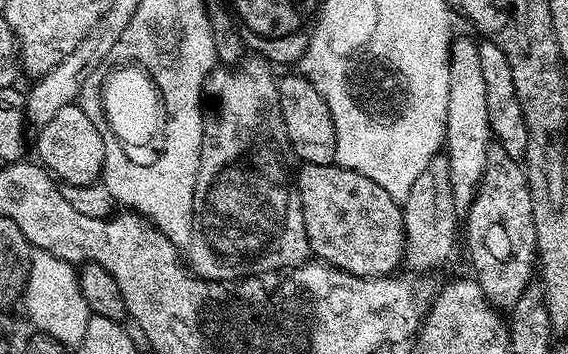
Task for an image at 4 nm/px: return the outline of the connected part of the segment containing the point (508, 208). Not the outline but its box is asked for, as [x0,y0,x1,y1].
[464,144,536,308]

